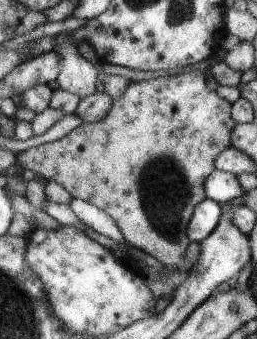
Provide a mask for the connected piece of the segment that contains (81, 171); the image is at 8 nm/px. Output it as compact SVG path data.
M202 67L200 70L196 69L192 72L176 76L131 82L126 95L114 101L114 107L110 109L106 119L102 119L102 121L97 123L84 122L63 139L19 153L17 155L18 164L26 170L34 171L38 176L44 177L49 182L56 181L56 183L64 185L74 195L74 198L90 201L90 203L94 203L94 205L104 209L104 211L108 211L118 221L118 225L120 225L122 232L126 235L126 239L130 241L132 246L157 258L162 264L170 265L170 267L172 265L180 265L180 263L186 261L186 251L188 251L188 247L192 243L190 235L188 235L190 221L192 221L194 213L197 213L197 208L208 198L206 183L213 176L214 171L217 170L218 157L225 153L226 149L230 149L233 146L232 135L236 131L236 125L238 125L236 119L234 119L233 108L234 104L230 103L228 99L220 97L217 91L210 89L208 75L206 75Z

